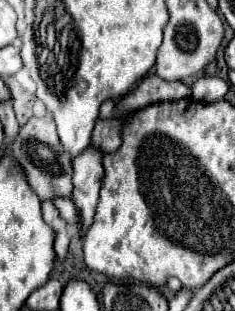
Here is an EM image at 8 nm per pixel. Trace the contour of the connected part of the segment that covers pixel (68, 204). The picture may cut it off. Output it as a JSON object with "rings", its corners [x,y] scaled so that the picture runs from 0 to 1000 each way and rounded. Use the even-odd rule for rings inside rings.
{"rings":[[[238,633],[238,640],[230,640],[230,659],[247,666],[255,691],[264,691],[264,698],[272,698],[289,717],[306,717],[306,723],[340,723],[340,717],[323,717],[323,666],[315,666],[306,640]]]}

